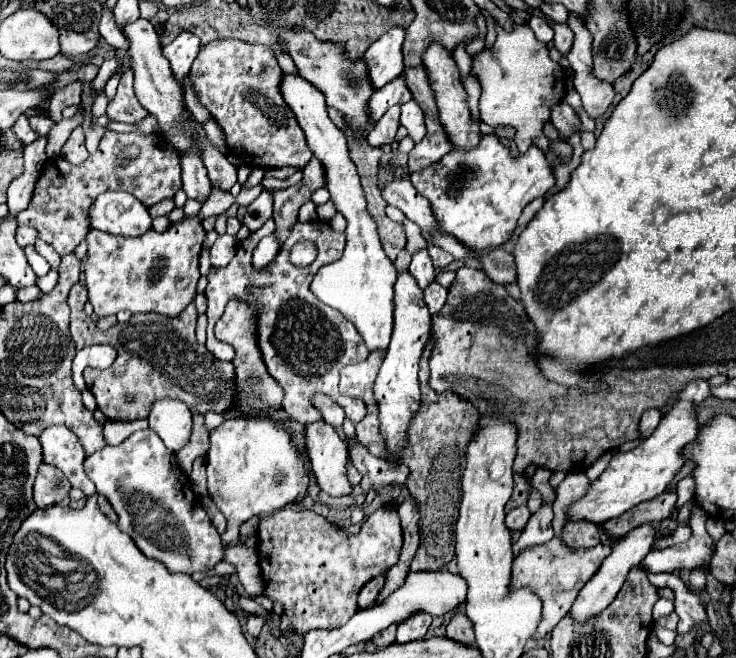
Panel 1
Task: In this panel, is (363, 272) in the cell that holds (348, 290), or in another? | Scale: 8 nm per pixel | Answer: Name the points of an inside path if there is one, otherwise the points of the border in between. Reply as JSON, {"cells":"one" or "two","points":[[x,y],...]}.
{"cells":"one","points":[[350,277]]}

